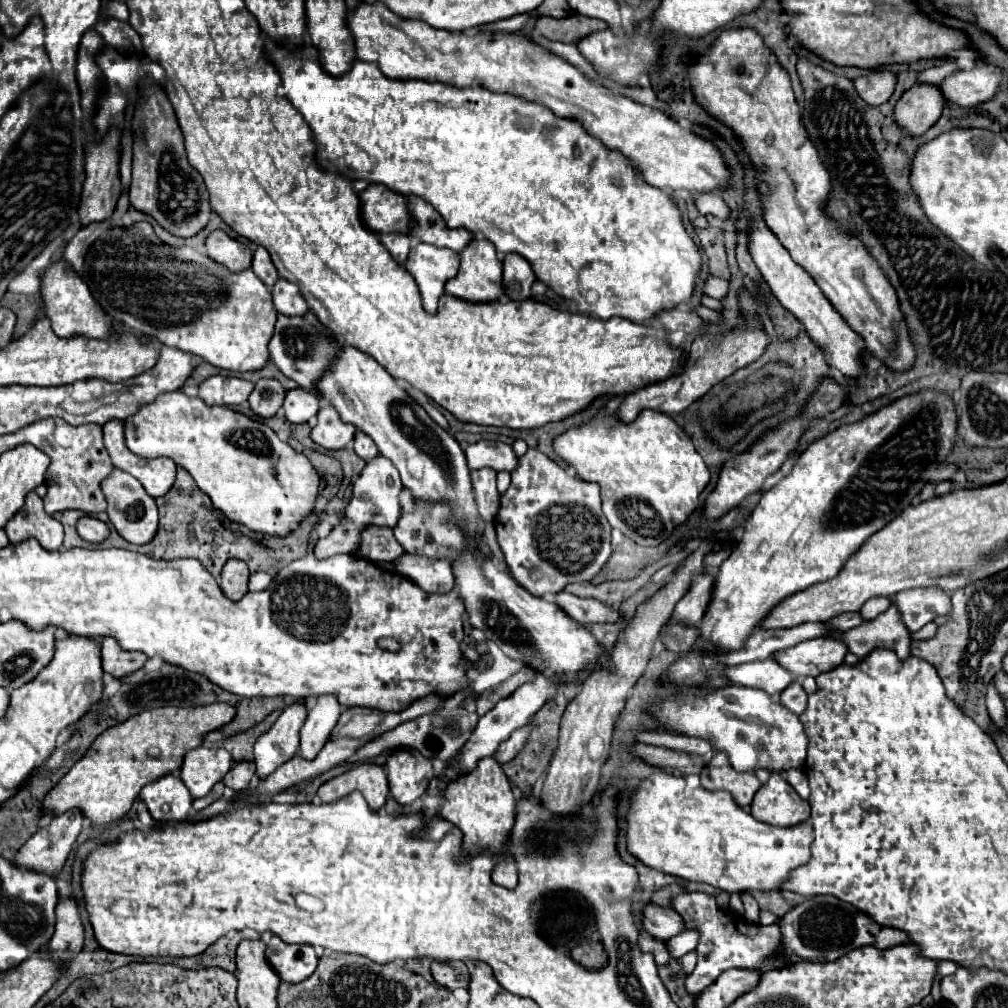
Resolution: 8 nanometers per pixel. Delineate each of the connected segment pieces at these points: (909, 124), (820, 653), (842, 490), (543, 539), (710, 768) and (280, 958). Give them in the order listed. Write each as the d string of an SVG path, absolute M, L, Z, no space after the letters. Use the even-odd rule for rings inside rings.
M916 84L894 106L894 120L906 136L922 136L942 114L942 92L934 84Z
M812 638L784 652L776 652L776 660L796 678L820 676L844 662L848 648L836 638Z
M924 390L914 396L900 398L860 422L840 426L832 434L812 442L794 464L792 472L774 488L762 494L758 506L746 522L742 540L732 548L730 558L716 572L716 586L712 602L700 624L702 636L690 658L680 658L668 672L668 678L684 684L704 682L704 660L700 650L704 640L720 644L724 650L740 648L746 638L758 628L764 616L786 596L800 592L812 584L834 578L844 562L858 552L858 548L906 506L914 502L918 492L928 482L928 470L938 468L952 450L956 436L956 410L950 398L938 392Z
M528 450L512 472L512 484L502 494L494 520L496 538L512 578L536 598L558 594L574 582L592 582L612 554L610 524L600 504L596 482L570 476L546 454ZM558 506L566 510L566 516L540 516Z
M714 752L712 760L700 774L700 782L706 790L728 790L740 808L750 806L754 794L762 786L754 772L736 772L728 764L724 752Z
M272 936L266 948L266 958L280 976L280 980L290 984L298 984L312 976L318 964L318 956L312 946L286 944L278 936Z

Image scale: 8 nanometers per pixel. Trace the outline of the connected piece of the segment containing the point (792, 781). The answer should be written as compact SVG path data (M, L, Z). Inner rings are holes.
M788 770L788 772L784 772L782 774L784 778L786 778L786 782L802 796L802 798L808 798L808 794L810 794L810 788L808 788L808 778L804 776L804 772L802 770Z

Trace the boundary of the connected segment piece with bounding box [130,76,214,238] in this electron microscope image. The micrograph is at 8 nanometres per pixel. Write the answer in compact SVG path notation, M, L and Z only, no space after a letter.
M146 76L142 80L144 98L134 114L134 132L140 132L134 140L134 164L130 184L130 206L152 216L164 230L178 238L196 236L206 228L212 206L202 176L190 166L184 150L182 130L178 126L174 108L166 98L166 92Z

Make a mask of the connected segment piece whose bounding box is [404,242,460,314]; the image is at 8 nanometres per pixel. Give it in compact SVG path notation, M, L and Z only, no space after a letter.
M420 242L410 250L408 262L404 266L420 288L422 306L426 312L436 314L438 298L444 294L444 284L456 276L458 262L460 256L448 248Z

